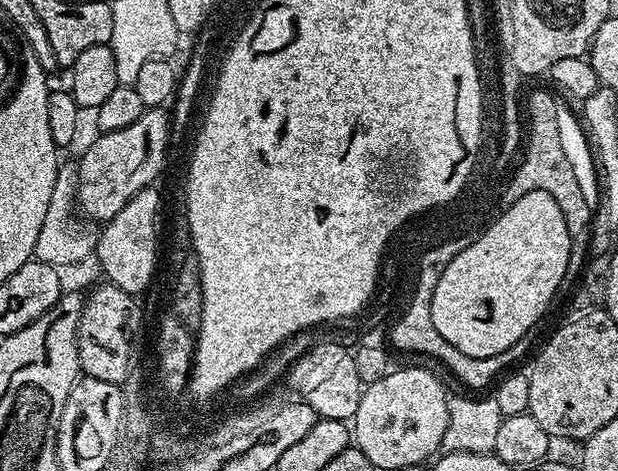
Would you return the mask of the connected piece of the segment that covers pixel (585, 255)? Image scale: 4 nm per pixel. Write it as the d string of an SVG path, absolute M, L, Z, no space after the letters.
M536 91L528 99L528 111L526 118L533 122L532 127L532 151L528 151L528 163L524 163L524 171L516 175L516 195L524 194L524 191L545 191L558 201L558 209L562 209L562 217L566 217L566 233L570 233L570 261L568 270L572 273L583 272L586 260L589 258L588 243L593 242L592 231L594 220L588 216L586 203L578 191L576 179L562 155L560 141L558 141L558 129L556 129L556 111L554 101L557 98L553 92Z

